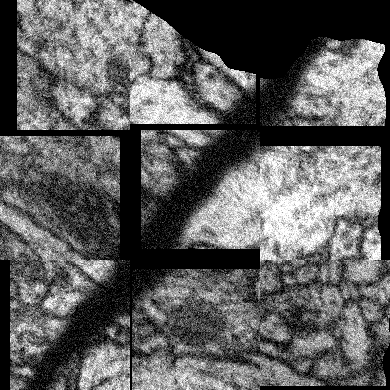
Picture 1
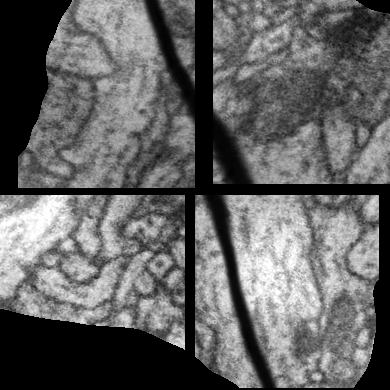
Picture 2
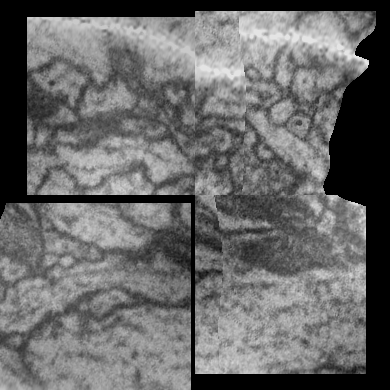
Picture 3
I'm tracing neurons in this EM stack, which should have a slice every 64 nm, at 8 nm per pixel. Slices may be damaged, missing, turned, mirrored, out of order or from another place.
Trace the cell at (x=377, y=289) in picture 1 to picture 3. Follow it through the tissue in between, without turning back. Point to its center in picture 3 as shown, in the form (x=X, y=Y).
(x=329, y=119)

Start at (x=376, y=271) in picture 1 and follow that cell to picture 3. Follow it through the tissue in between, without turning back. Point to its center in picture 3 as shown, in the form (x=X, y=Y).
(x=307, y=85)

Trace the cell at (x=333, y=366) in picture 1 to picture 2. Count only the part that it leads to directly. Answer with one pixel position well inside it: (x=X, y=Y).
(x=77, y=267)

